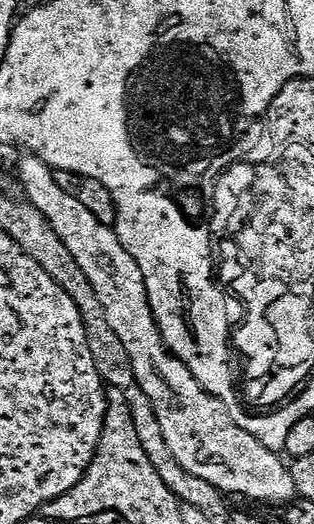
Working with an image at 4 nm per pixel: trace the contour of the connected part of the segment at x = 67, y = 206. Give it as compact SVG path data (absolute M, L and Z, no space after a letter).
M26 159L18 163L18 175L26 190L25 198L44 213L48 225L56 229L56 237L68 245L68 253L72 253L72 257L76 257L76 265L84 269L84 277L92 281L96 297L100 297L104 304L108 325L112 325L116 337L120 337L128 352L128 361L132 361L132 373L136 373L140 389L148 393L148 401L152 401L152 409L156 409L160 430L164 432L164 441L168 441L168 449L172 449L172 457L176 457L192 477L200 477L200 481L216 485L216 489L227 497L243 495L246 499L259 499L262 503L293 503L298 490L293 470L282 464L283 456L256 441L252 433L240 429L240 425L232 421L228 409L224 409L224 401L205 391L200 381L196 381L194 374L162 340L162 329L149 304L144 273L140 273L140 265L136 265L132 253L124 249L117 230L101 224L81 204L77 194L70 192L69 195L58 184L59 176L48 164Z

